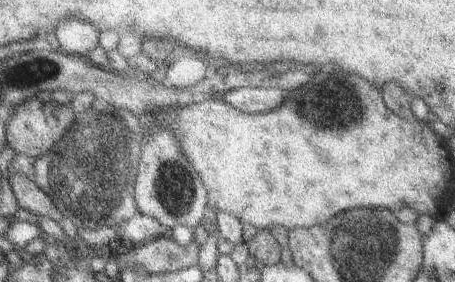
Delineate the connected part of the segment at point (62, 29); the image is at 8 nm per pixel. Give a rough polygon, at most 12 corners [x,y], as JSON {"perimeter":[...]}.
{"perimeter":[[77,18],[60,20],[53,33],[61,53],[85,58],[98,30]]}

